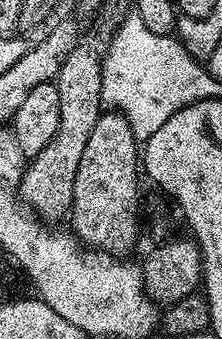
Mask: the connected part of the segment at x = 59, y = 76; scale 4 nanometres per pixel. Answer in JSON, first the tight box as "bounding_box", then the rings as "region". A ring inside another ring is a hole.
{"bounding_box":[18,30,107,224],"region":[[[100,30],[87,37],[85,35],[66,56],[54,79],[58,88],[58,132],[54,132],[54,140],[50,140],[50,144],[46,144],[46,148],[42,148],[42,152],[35,154],[25,165],[24,175],[18,183],[20,201],[35,217],[48,224],[59,223],[56,221],[72,209],[78,163],[82,161],[86,140],[90,140],[90,132],[94,132],[94,124],[98,124],[102,113],[100,93],[102,62],[107,50],[105,36]]]}

